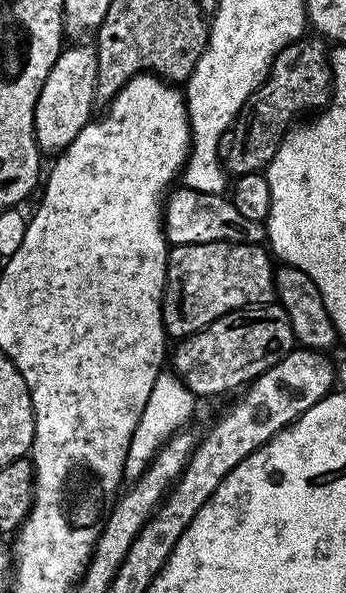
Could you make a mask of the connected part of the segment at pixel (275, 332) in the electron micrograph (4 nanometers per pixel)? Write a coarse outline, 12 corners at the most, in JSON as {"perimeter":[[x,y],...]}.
{"perimeter":[[277,301],[178,340],[174,374],[197,397],[238,392],[296,350]]}

